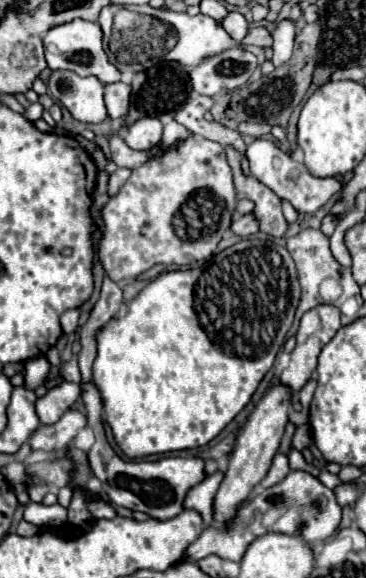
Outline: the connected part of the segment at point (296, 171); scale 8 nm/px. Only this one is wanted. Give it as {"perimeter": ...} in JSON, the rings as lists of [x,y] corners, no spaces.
{"perimeter":[[[255,140],[253,144],[247,146],[245,152],[247,160],[249,160],[249,168],[253,172],[253,176],[265,184],[267,188],[271,188],[279,198],[289,200],[297,212],[305,212],[305,214],[313,214],[317,212],[321,206],[325,206],[335,194],[341,192],[343,182],[337,178],[315,178],[305,164],[295,162],[289,154],[285,154],[275,142],[271,140]]]}

